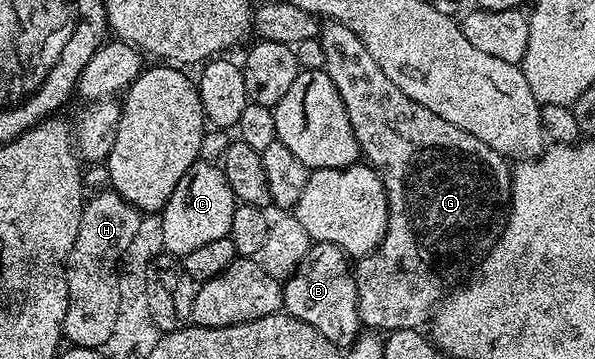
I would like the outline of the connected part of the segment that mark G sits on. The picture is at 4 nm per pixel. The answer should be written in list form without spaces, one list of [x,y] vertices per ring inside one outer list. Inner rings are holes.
[[[335,22],[325,23],[320,30],[319,44],[320,52],[324,55],[323,71],[328,73],[330,82],[334,82],[334,86],[346,106],[346,114],[350,114],[350,126],[358,138],[361,153],[365,157],[369,156],[367,159],[370,161],[371,167],[375,168],[377,174],[380,175],[380,180],[388,192],[388,226],[386,234],[376,251],[368,256],[359,257],[354,264],[357,298],[356,312],[360,315],[360,323],[368,330],[384,328],[383,331],[385,333],[397,332],[403,328],[423,329],[431,321],[432,314],[436,311],[436,305],[446,295],[446,287],[444,288],[444,260],[452,260],[455,256],[468,256],[471,252],[476,251],[484,254],[496,243],[498,233],[502,228],[502,213],[507,209],[509,200],[512,199],[512,168],[505,157],[499,156],[493,148],[486,146],[486,142],[478,142],[478,138],[474,138],[474,134],[466,134],[466,130],[458,130],[458,126],[453,126],[451,122],[446,122],[446,118],[438,118],[438,114],[434,114],[431,110],[426,110],[426,106],[418,106],[418,102],[406,98],[406,94],[402,94],[402,90],[398,90],[398,86],[394,86],[394,82],[390,82],[390,78],[386,78],[386,74],[382,74],[382,66],[378,66],[378,62],[374,62],[374,58],[370,55],[370,50],[366,50],[366,46],[362,46],[362,42],[358,38],[358,34],[354,34],[354,30]]]

